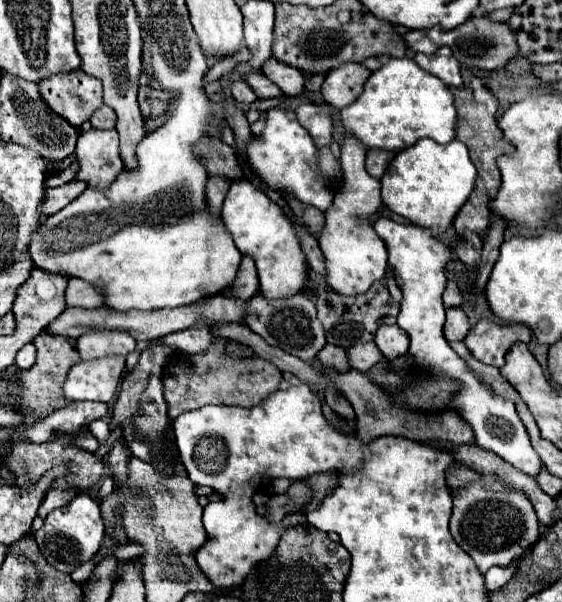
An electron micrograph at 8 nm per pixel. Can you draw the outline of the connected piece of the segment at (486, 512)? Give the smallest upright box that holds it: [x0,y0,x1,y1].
[453,474,539,574]

